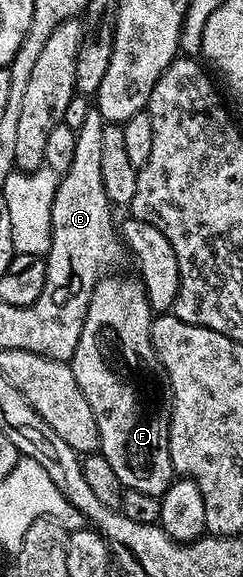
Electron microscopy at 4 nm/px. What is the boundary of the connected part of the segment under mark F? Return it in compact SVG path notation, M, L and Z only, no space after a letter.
M105 275L97 281L94 287L94 295L90 295L90 307L86 311L86 319L82 323L82 335L78 339L78 347L74 351L71 359L71 367L74 378L78 381L78 387L86 400L90 403L90 408L94 411L94 417L98 423L98 435L100 436L99 452L103 453L106 463L110 463L110 467L114 467L114 475L118 475L118 479L124 484L125 489L133 489L134 491L146 491L146 495L154 495L161 498L168 486L174 480L172 472L172 464L170 463L170 451L168 450L168 411L170 408L170 394L168 391L168 379L164 375L164 368L158 359L158 355L154 351L154 343L152 342L152 319L153 312L148 306L148 297L144 293L143 284L135 276L132 277L111 277Z

